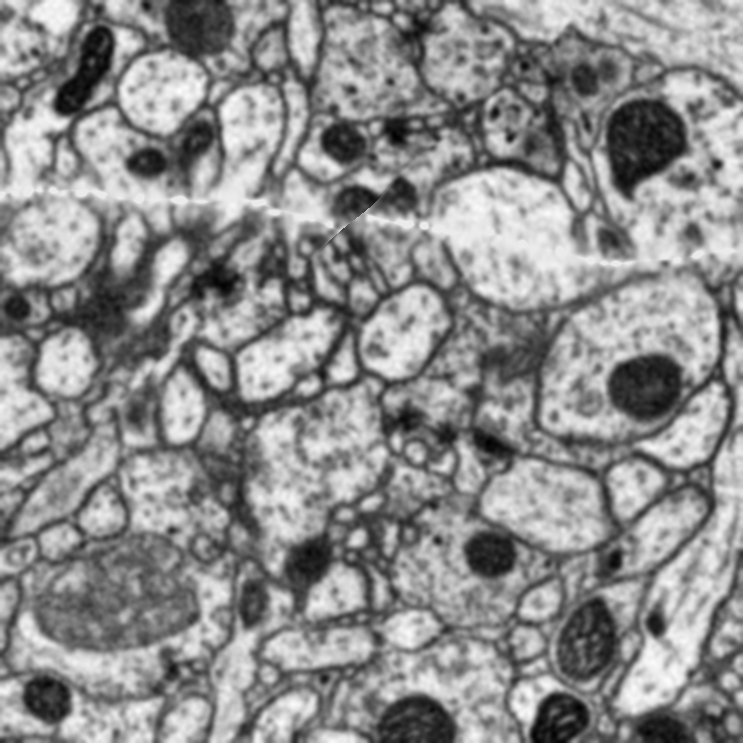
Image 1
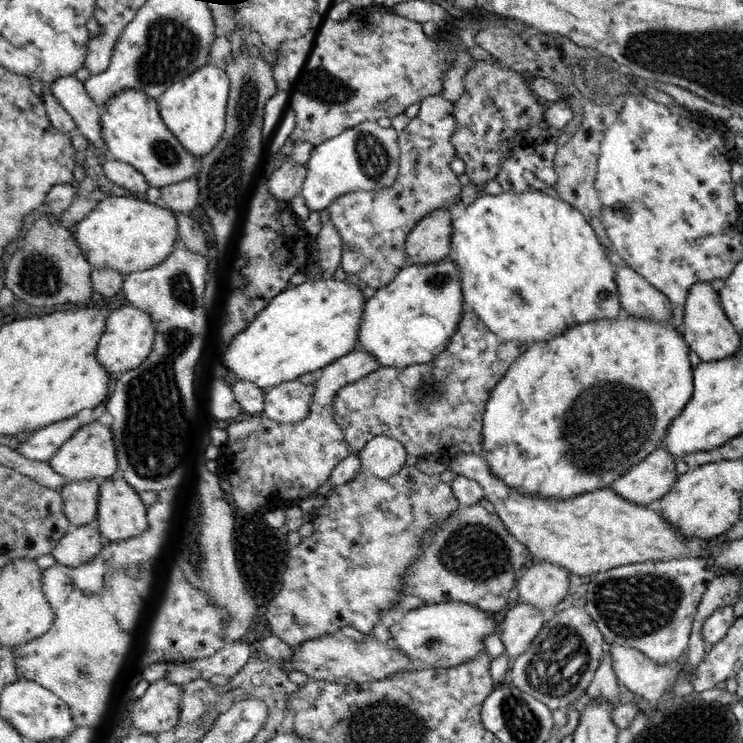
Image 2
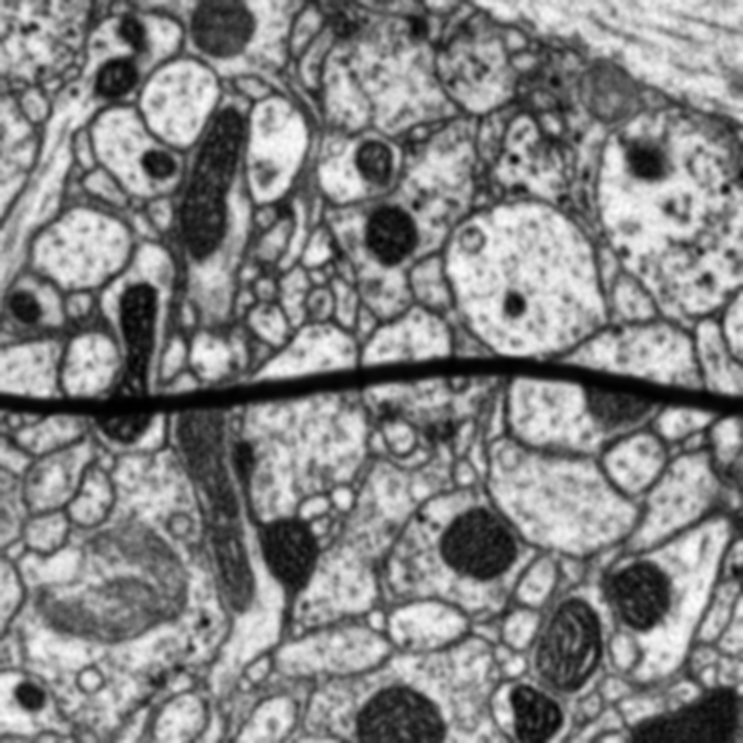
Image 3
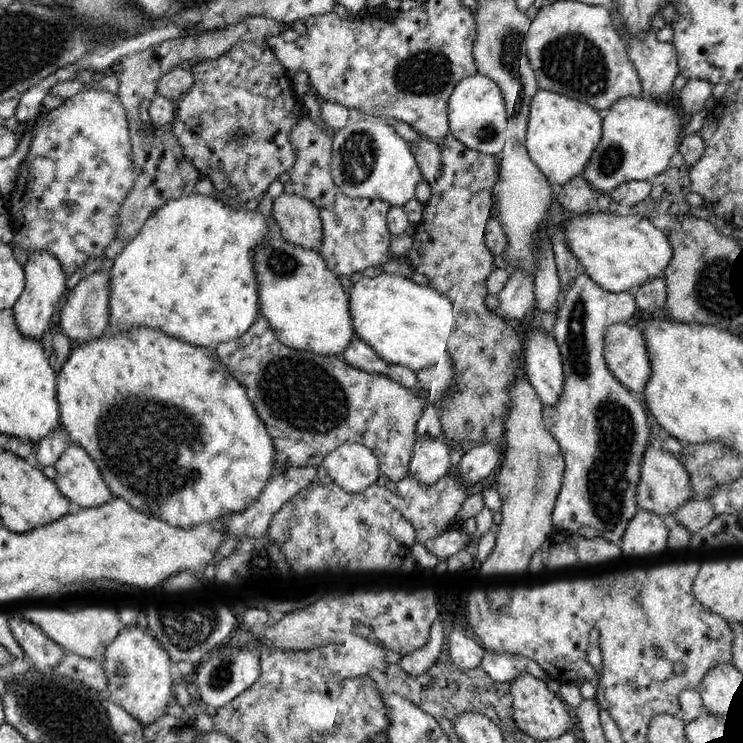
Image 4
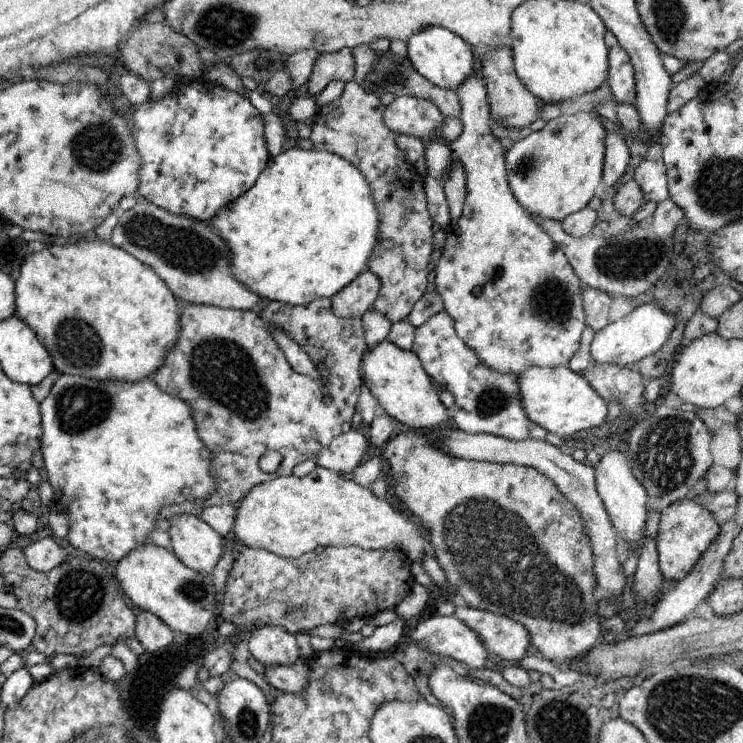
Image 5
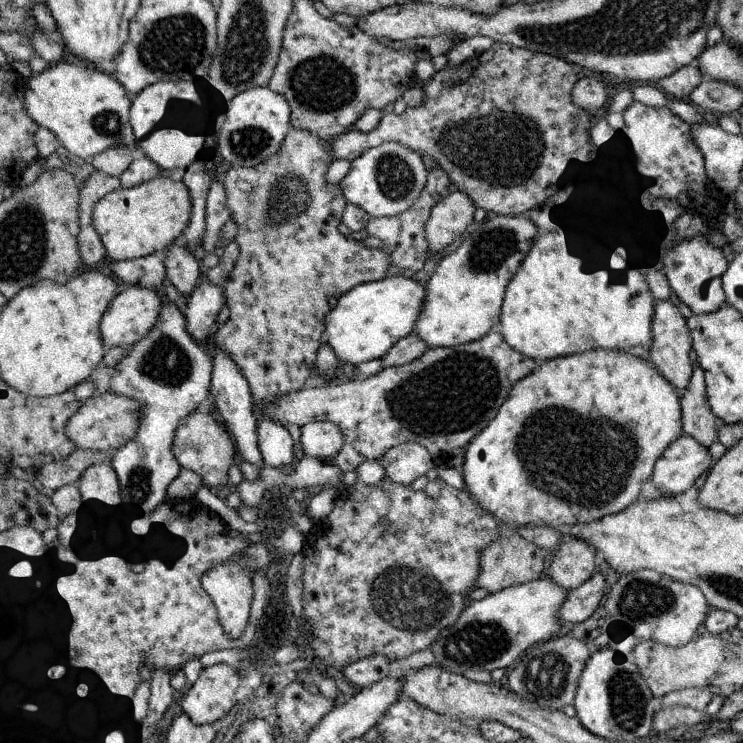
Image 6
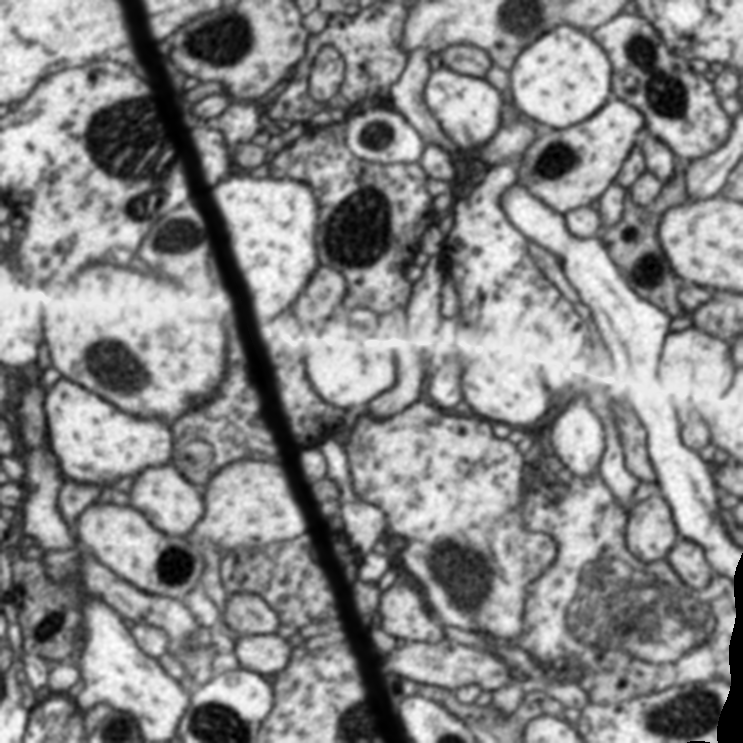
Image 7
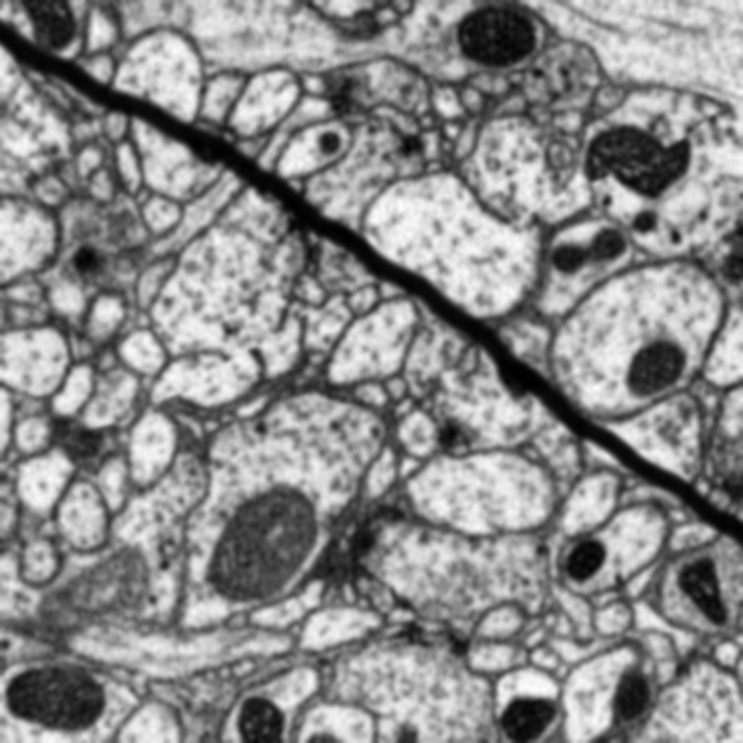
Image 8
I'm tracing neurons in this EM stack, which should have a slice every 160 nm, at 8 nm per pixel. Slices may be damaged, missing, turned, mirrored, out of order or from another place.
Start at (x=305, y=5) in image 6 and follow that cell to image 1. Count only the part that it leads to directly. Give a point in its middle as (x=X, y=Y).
(x=366, y=71)

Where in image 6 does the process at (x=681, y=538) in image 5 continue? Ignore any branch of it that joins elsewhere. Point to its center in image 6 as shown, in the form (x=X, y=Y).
(x=99, y=491)

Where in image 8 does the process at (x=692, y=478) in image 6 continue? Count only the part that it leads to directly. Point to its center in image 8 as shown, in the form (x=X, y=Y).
(x=592, y=503)

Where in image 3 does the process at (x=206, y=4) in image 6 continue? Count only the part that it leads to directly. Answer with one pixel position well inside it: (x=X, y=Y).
(x=121, y=52)

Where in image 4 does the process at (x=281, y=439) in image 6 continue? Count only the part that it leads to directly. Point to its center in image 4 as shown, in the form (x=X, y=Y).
(x=480, y=460)

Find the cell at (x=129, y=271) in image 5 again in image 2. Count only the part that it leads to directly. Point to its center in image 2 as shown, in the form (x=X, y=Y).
(x=576, y=414)

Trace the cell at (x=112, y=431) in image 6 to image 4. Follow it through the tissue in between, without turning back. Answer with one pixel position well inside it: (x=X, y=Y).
(x=664, y=486)

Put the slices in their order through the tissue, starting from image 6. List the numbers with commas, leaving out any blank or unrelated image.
6, 4, 2, 3, 1, 7, 8, 5

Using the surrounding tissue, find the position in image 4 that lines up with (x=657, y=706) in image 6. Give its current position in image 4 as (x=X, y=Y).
(x=88, y=670)

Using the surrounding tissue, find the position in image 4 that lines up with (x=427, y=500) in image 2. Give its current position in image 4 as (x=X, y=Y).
(x=310, y=515)

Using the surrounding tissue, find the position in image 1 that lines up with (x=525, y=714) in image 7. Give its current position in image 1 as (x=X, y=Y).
(x=201, y=696)

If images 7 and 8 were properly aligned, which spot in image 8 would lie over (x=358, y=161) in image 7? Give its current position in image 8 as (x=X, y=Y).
(x=348, y=176)

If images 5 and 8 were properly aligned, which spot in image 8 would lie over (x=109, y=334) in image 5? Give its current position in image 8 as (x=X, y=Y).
(x=634, y=343)

